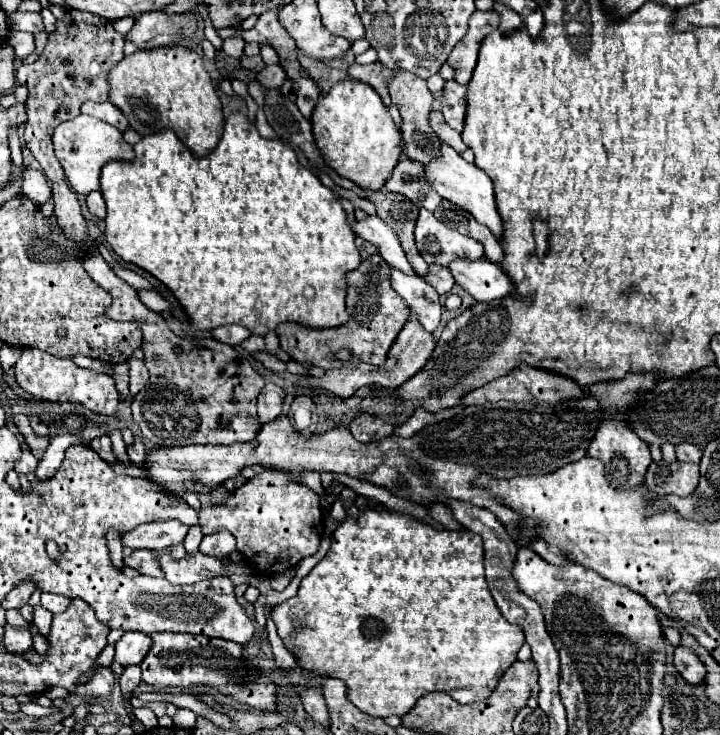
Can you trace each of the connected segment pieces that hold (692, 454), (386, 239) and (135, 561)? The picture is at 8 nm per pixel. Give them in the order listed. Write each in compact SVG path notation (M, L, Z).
M681 442L675 448L677 448L677 460L681 460L681 462L699 462L701 460L701 450L689 442Z
M367 216L367 220L355 222L353 230L355 230L357 236L361 236L361 238L369 240L371 244L375 244L379 254L383 256L383 260L391 268L397 268L407 276L417 276L413 266L409 264L403 248L401 248L401 242L399 242L397 234L379 216Z
M135 550L123 562L125 562L125 566L134 568L141 572L141 574L147 574L147 576L163 576L161 574L161 568L157 566L157 560L153 558L153 552L151 550Z

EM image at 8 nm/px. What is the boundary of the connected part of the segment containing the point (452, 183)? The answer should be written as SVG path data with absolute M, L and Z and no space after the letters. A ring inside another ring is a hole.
M441 144L441 158L437 158L437 160L431 162L431 164L427 164L425 174L427 174L427 180L433 184L433 190L435 190L441 198L445 198L445 200L449 200L451 204L455 204L455 206L467 210L469 214L473 214L473 218L475 218L479 224L487 226L499 242L503 240L503 218L501 218L501 214L499 214L499 210L497 210L497 206L495 206L493 184L491 184L489 176L487 176L483 170L479 170L475 164L465 162L451 146Z

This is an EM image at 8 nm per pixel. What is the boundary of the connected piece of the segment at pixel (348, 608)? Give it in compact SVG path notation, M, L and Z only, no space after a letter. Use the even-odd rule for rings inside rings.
M369 510L361 512L357 518L347 516L343 524L333 532L331 536L331 548L325 554L325 558L303 578L297 596L285 600L283 604L277 604L273 608L273 622L277 624L277 632L283 638L283 642L289 642L289 650L297 650L301 654L299 664L313 676L335 676L341 678L347 684L347 696L349 702L355 704L361 712L369 716L405 716L415 702L427 694L427 692L447 692L461 704L471 704L475 700L485 700L497 686L499 678L505 674L505 670L515 662L519 648L523 646L523 630L519 624L511 624L503 618L499 612L485 580L485 568L483 568L483 540L479 534L473 534L469 530L435 530L433 526L415 520L413 516L405 516L393 510Z

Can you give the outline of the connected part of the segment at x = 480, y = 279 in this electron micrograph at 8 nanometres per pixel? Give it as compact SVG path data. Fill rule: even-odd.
M489 260L477 262L453 262L449 266L455 282L467 290L477 302L491 302L507 296L515 296L517 288L511 278Z

